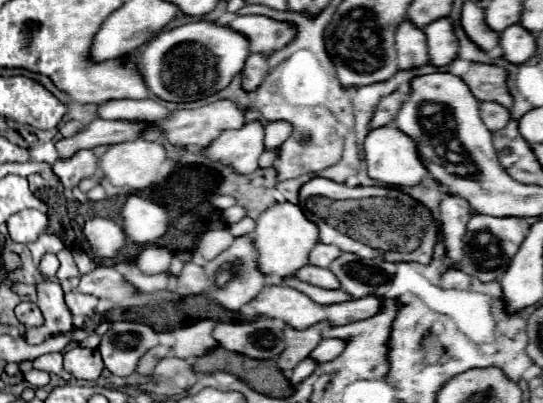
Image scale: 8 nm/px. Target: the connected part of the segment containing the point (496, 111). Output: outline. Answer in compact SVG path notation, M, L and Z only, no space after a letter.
M480 104L480 118L490 132L498 132L510 120L510 112L506 108L498 108L498 104Z

